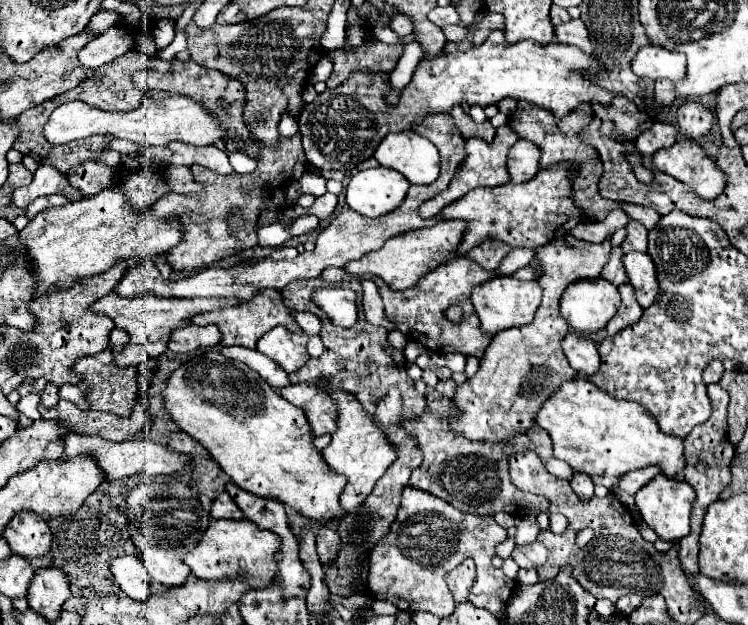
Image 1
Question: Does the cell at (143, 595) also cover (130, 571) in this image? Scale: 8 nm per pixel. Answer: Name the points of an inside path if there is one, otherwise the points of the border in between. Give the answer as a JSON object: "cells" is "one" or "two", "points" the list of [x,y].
{"cells":"one","points":[[135,583]]}

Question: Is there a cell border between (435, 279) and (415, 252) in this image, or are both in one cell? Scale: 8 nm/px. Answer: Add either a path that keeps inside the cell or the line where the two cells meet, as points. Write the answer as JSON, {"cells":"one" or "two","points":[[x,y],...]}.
{"cells":"two","points":[[408,289],[415,286],[420,281],[420,278],[427,274],[427,271],[437,268],[445,261],[454,258]]}

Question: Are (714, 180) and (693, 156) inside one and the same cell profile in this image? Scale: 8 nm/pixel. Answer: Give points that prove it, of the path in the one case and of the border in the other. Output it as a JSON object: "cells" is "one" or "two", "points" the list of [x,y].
{"cells":"one","points":[[706,166]]}

